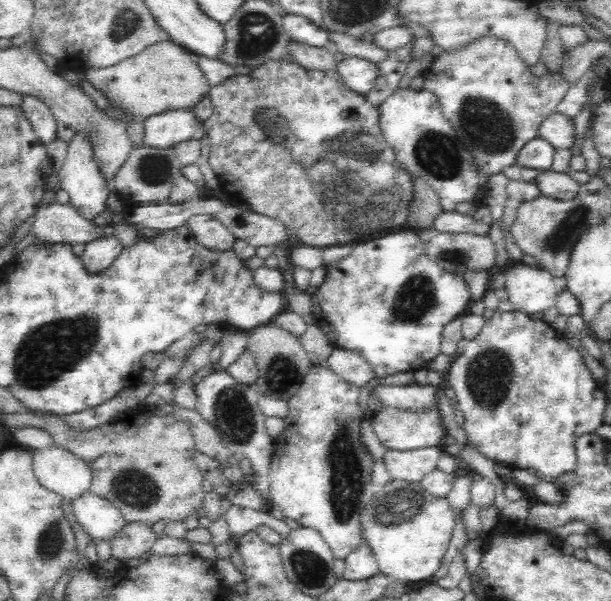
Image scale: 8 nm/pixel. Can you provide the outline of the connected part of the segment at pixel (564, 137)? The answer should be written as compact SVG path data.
M561 113L548 115L538 124L537 137L550 142L550 145L553 145L555 149L569 149L574 141L572 118Z

